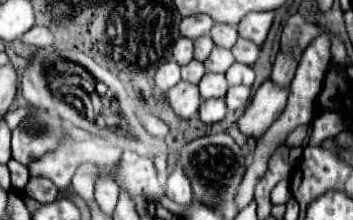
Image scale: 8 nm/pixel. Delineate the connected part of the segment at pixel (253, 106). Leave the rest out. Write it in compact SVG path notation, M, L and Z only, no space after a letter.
M264 82L256 96L252 98L250 106L246 108L244 116L238 120L238 126L244 134L258 138L264 134L284 112L288 100L288 88L282 88L274 82Z

